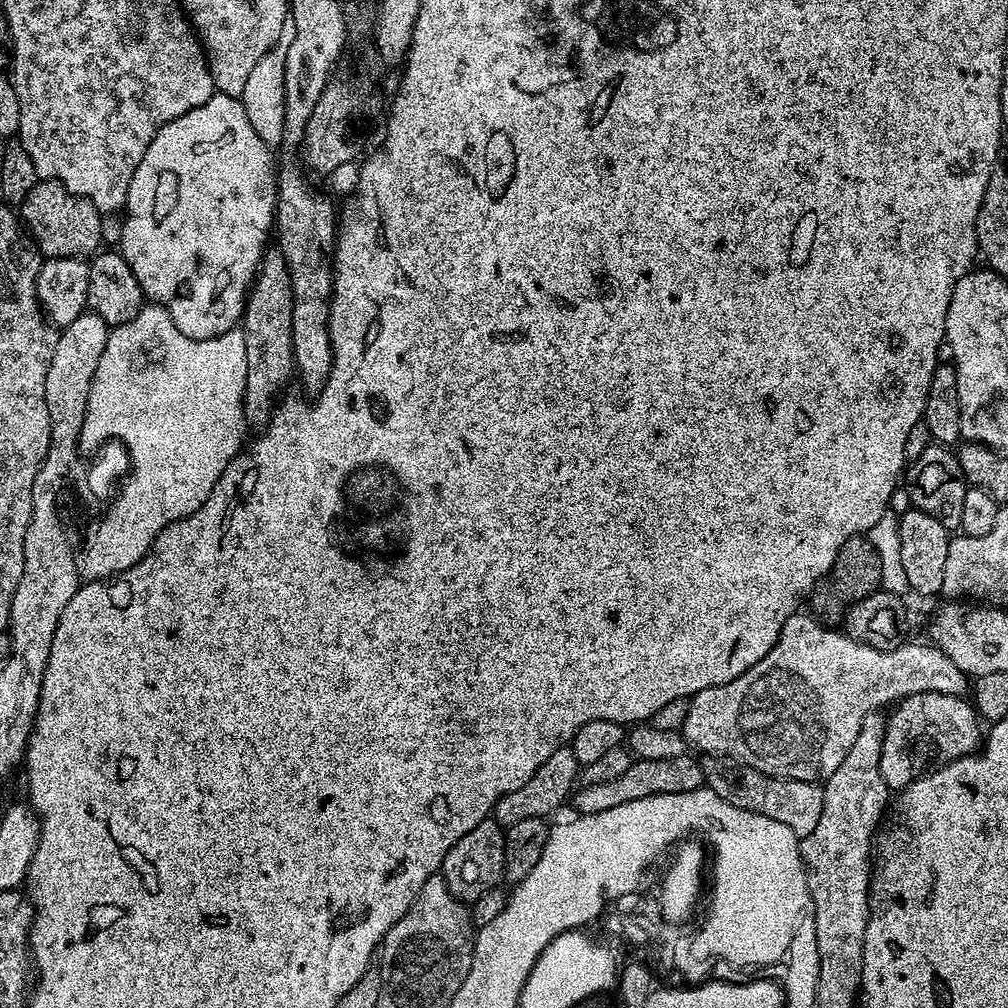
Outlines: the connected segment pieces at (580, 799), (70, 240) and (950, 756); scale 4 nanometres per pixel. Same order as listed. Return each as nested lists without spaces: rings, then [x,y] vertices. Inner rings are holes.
[[[685,752],[672,759],[635,759],[618,778],[577,787],[574,792],[575,811],[582,816],[602,814],[602,810],[611,810],[613,806],[622,806],[626,802],[635,802],[636,799],[652,797],[654,794],[689,793],[690,790],[701,788],[704,784],[703,765],[695,755],[691,755]]]
[[[37,179],[34,190],[30,190],[30,194],[23,204],[19,205],[18,215],[26,225],[27,231],[28,228],[32,231],[32,236],[36,239],[33,240],[35,247],[39,248],[41,257],[70,258],[79,256],[88,258],[101,247],[100,239],[104,236],[104,224],[100,221],[103,220],[102,213],[89,200],[66,190],[66,186],[62,186],[57,180]]]
[[[914,694],[887,713],[880,769],[890,790],[903,790],[943,764],[970,756],[982,744],[978,713],[967,699],[946,694]]]

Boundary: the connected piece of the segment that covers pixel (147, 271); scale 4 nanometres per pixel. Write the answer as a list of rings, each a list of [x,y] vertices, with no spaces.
[[[214,94],[202,106],[182,114],[174,122],[166,122],[154,134],[150,146],[146,146],[146,154],[142,154],[142,162],[138,162],[138,170],[134,170],[134,178],[130,178],[130,190],[126,213],[128,217],[120,228],[120,245],[118,251],[126,258],[130,270],[134,270],[134,278],[138,278],[138,286],[142,286],[145,297],[149,301],[166,306],[172,315],[172,323],[182,334],[191,340],[209,340],[233,331],[241,323],[244,314],[244,303],[248,301],[248,290],[260,270],[260,260],[265,254],[268,232],[273,231],[276,214],[276,174],[278,168],[274,163],[274,152],[269,144],[262,142],[258,134],[254,134],[254,126],[250,126],[250,118],[246,118],[243,103],[237,97]]]

